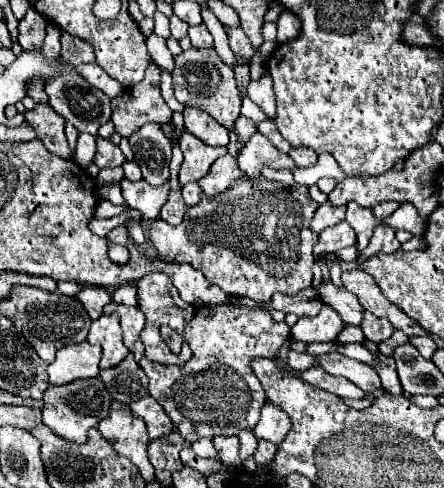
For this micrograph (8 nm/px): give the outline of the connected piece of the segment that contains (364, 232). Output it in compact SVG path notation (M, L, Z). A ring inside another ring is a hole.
M357 203L347 205L347 217L345 219L353 227L353 231L357 233L357 249L361 253L367 247L367 243L369 243L369 239L373 235L373 229L381 221L371 213L371 209L363 209Z

